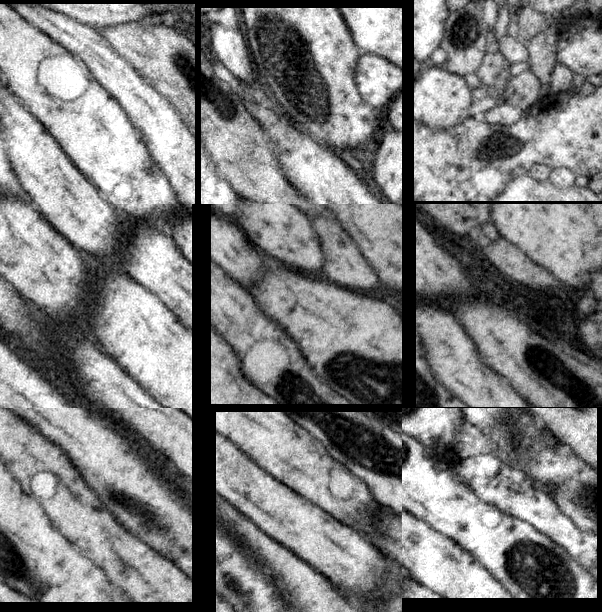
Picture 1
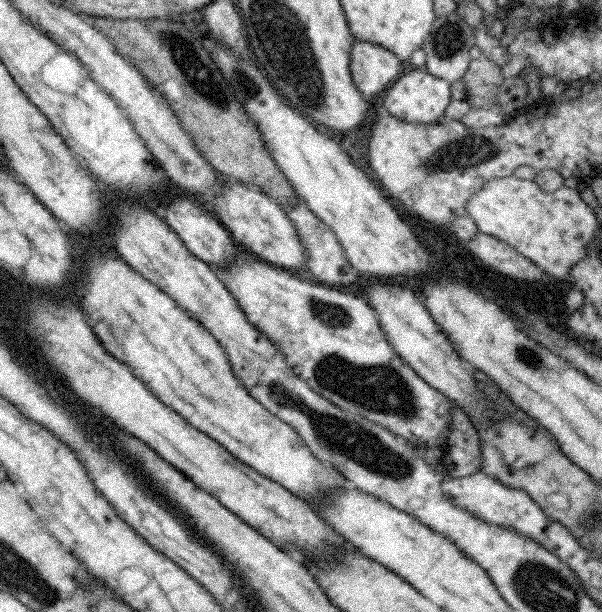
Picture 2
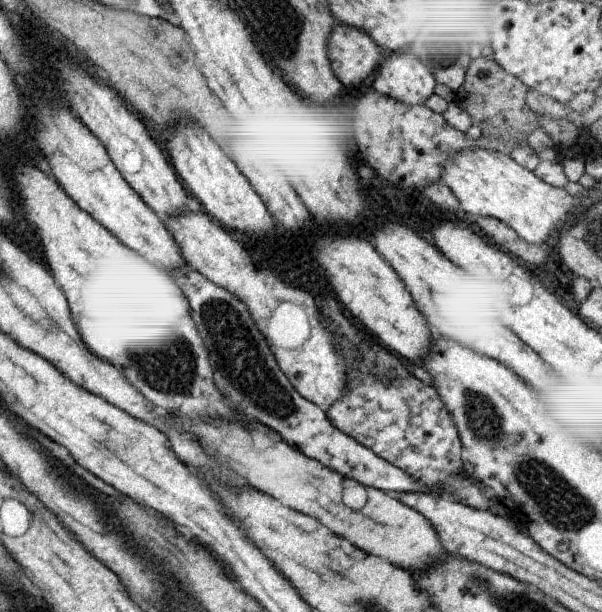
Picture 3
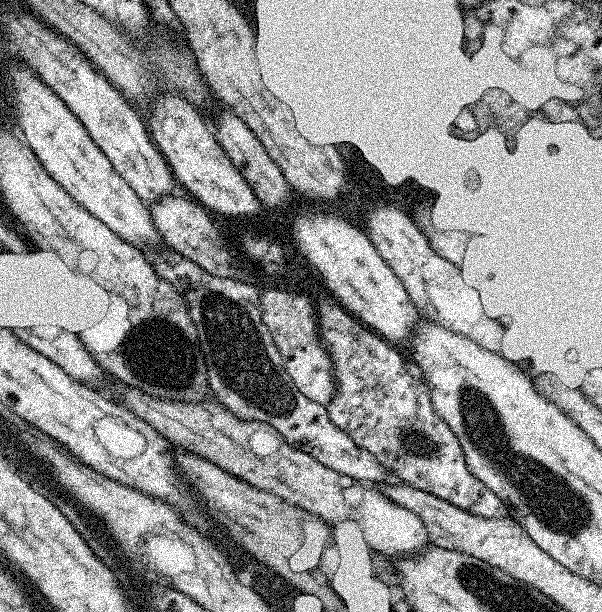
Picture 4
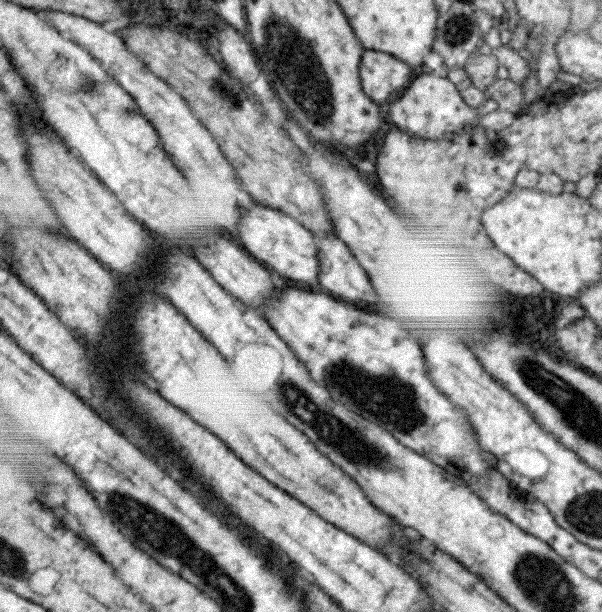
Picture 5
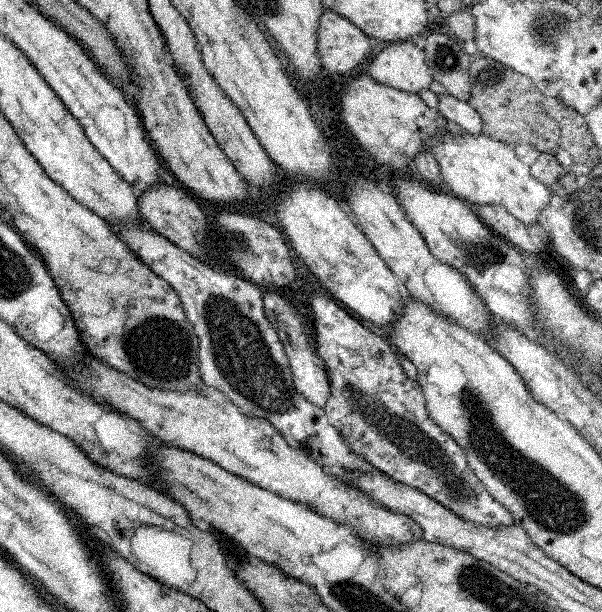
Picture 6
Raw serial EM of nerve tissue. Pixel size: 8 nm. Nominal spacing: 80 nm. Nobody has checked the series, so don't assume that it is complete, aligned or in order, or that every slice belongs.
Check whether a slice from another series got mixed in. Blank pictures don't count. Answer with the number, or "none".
none

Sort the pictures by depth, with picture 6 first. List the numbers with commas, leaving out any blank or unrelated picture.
6, 4, 3, 2, 1, 5

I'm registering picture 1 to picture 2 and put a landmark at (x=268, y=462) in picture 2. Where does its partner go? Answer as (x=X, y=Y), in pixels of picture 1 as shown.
(x=283, y=465)

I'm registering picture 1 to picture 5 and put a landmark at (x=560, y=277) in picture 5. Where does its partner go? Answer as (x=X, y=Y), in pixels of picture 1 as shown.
(x=574, y=276)

